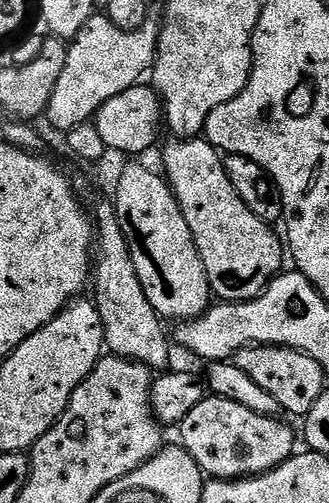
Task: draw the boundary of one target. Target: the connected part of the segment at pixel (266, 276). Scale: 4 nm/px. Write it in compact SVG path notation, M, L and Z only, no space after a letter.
M178 140L169 141L169 146L164 150L163 177L172 187L172 194L180 205L182 216L192 233L194 244L198 248L198 256L206 268L208 287L213 295L224 304L241 304L253 302L267 289L273 278L285 269L286 246L275 234L273 227L267 222L260 222L246 204L234 192L230 184L230 176L224 167L224 158L221 151L216 150L207 140L188 140L182 143Z

